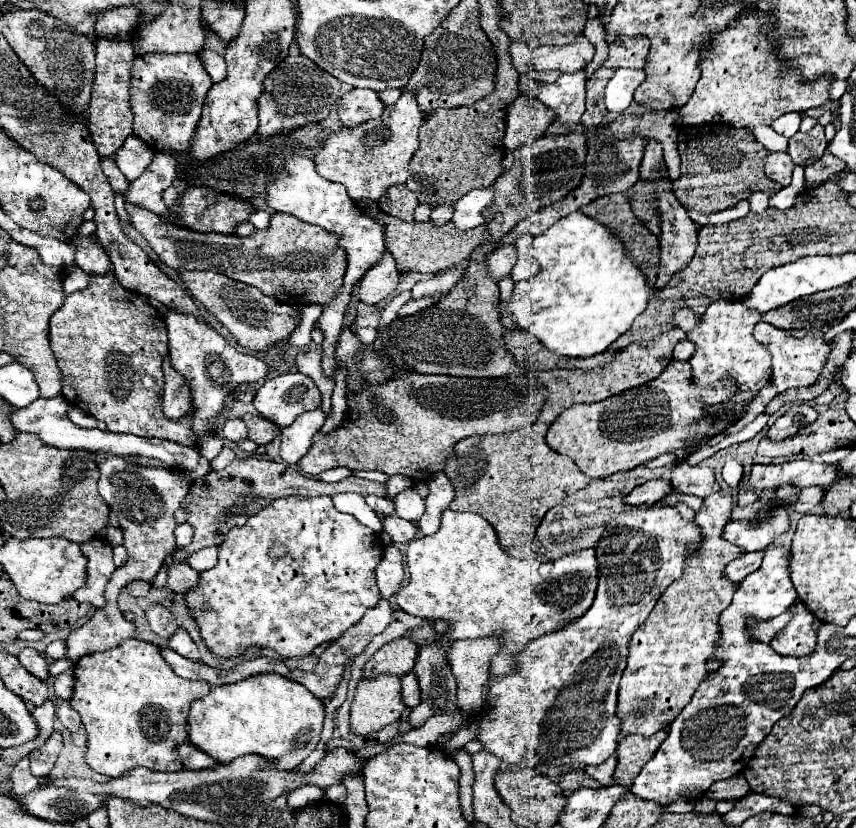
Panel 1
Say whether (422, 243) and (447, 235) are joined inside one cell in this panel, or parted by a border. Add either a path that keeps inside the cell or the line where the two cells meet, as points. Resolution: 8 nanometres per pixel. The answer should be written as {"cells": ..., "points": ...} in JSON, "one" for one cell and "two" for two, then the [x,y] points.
{"cells":"one","points":[[435,238]]}

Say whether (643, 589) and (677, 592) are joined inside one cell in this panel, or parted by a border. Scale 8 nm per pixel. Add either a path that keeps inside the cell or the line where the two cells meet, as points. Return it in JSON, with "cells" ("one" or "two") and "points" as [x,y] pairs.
{"cells":"two","points":[[637,628],[647,620],[655,604],[658,604],[658,601],[661,599],[663,592],[673,582],[680,580],[684,576],[686,559],[691,555]]}

